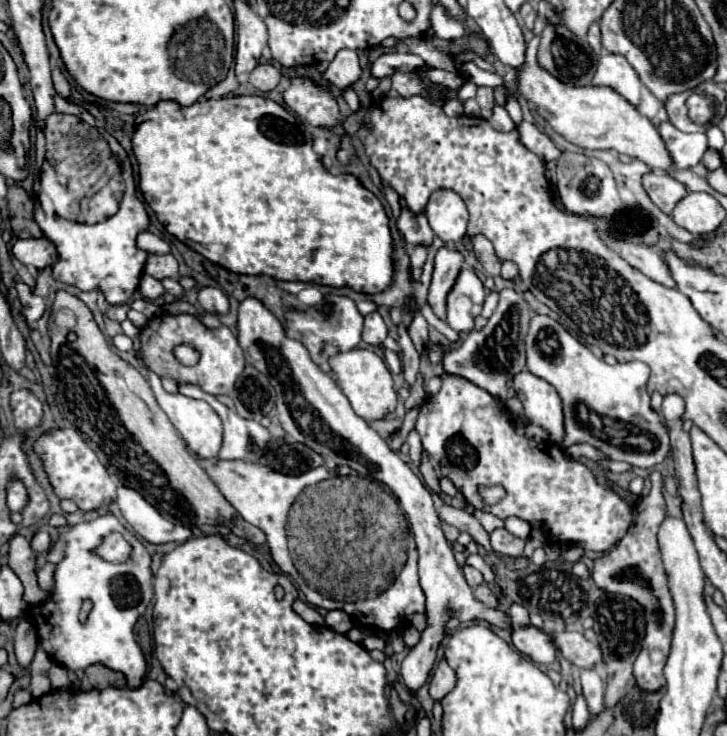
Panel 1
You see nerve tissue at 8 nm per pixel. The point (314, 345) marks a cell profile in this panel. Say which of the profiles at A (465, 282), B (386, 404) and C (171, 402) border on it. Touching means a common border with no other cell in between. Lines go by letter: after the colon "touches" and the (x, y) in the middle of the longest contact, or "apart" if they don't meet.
A: apart
B: touches (336, 354)
C: apart

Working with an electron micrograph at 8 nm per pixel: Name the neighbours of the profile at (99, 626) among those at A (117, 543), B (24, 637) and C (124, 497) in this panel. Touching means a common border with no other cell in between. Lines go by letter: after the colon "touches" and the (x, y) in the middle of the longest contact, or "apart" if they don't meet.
A: touches (124, 540)
B: touches (34, 627)
C: touches (132, 531)

